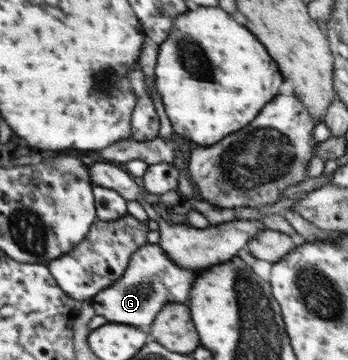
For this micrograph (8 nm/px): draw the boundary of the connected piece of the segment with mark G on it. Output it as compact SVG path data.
M146 243L133 255L124 277L113 286L96 294L90 302L96 309L97 315L104 316L109 323L136 326L148 332L161 313L160 310L170 302L189 302L194 282L200 278L200 272L204 271L184 269L166 255L166 251L159 243Z

